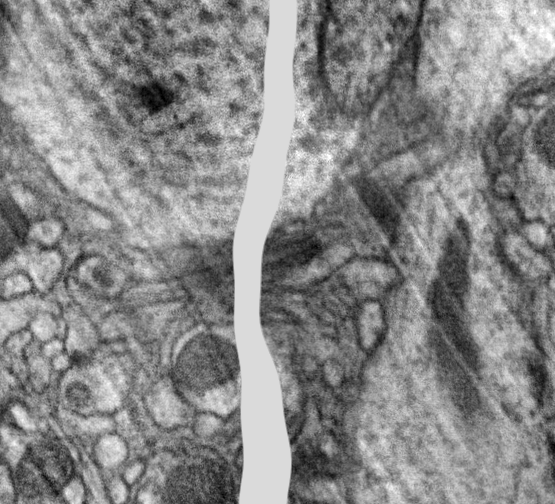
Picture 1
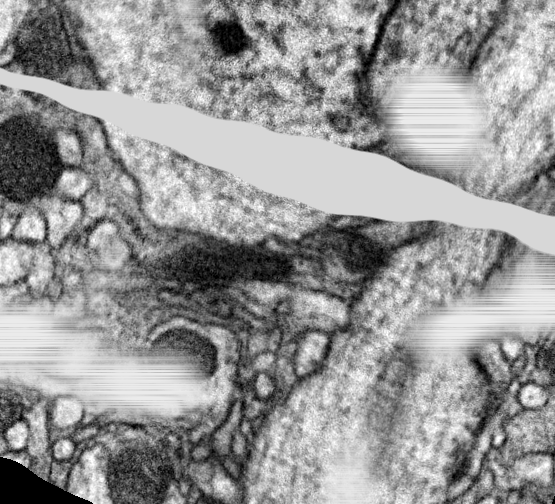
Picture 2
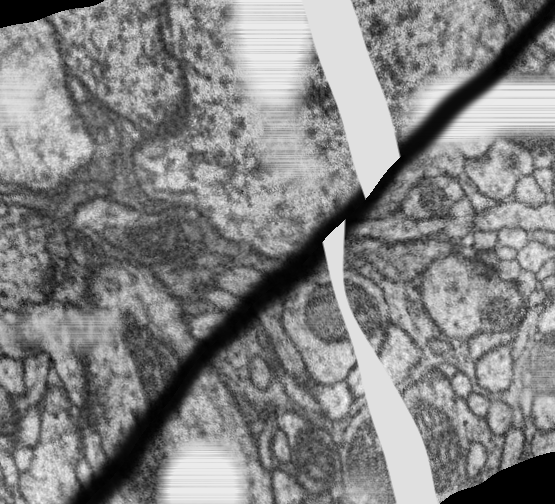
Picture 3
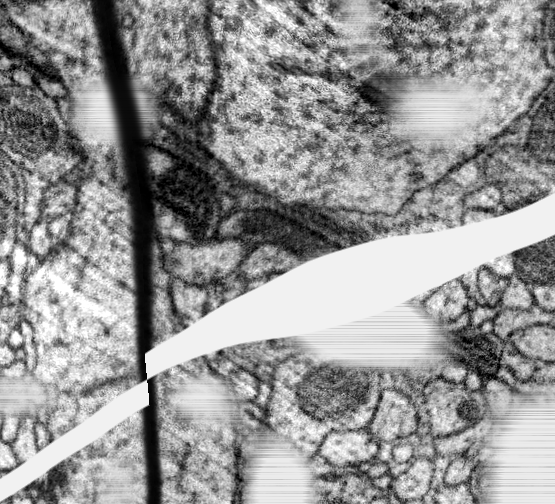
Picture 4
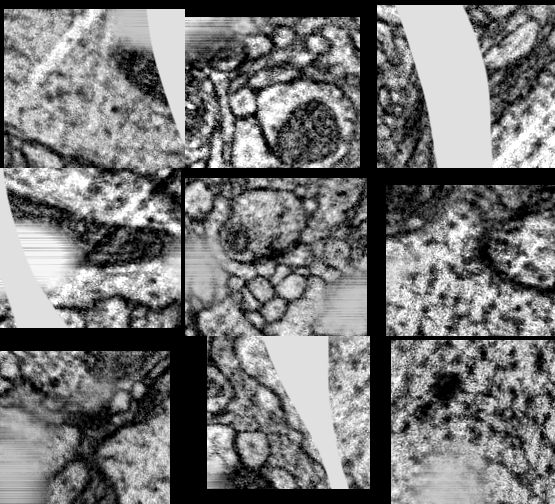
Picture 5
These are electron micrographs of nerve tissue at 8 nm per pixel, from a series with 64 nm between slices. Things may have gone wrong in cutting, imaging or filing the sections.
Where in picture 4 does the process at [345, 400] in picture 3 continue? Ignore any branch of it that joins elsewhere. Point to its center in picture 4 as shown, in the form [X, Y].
[344, 449]

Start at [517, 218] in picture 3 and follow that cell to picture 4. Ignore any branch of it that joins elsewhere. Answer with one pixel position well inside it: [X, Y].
[548, 344]

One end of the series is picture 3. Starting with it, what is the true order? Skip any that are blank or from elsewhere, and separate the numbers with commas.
3, 5, 1, 2, 4

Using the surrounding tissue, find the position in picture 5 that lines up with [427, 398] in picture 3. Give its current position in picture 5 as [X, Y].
[208, 139]

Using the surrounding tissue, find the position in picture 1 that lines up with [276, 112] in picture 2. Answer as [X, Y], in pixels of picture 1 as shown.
[217, 150]

